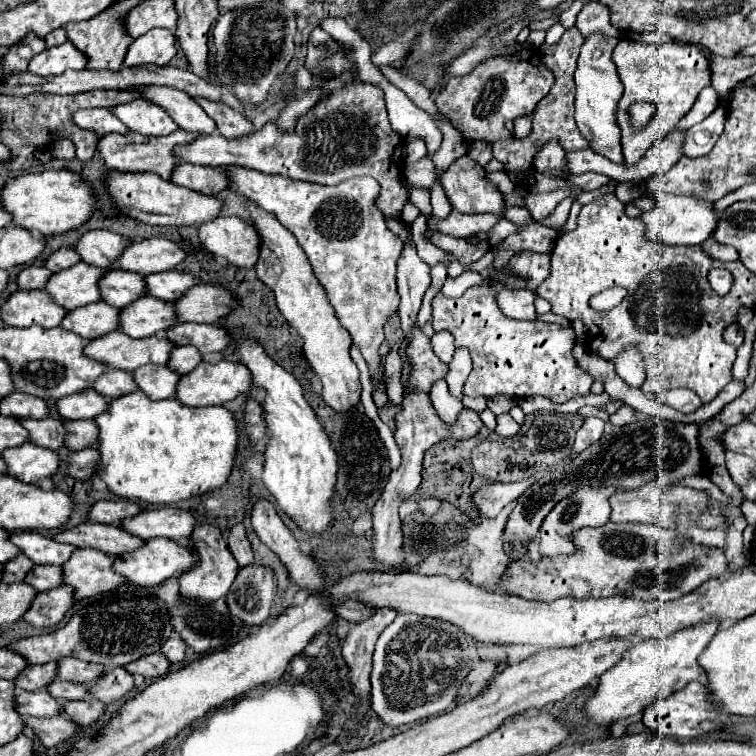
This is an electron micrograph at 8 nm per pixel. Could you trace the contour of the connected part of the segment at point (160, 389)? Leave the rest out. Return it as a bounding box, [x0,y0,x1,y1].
[133,365,181,399]

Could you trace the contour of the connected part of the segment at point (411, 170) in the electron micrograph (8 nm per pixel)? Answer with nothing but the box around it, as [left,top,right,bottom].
[405,155,439,191]

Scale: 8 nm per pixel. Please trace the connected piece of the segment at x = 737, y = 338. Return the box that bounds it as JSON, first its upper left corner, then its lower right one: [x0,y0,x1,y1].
[723,325,743,347]

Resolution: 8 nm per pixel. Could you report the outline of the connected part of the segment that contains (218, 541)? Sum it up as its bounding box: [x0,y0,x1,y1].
[179,523,239,601]

